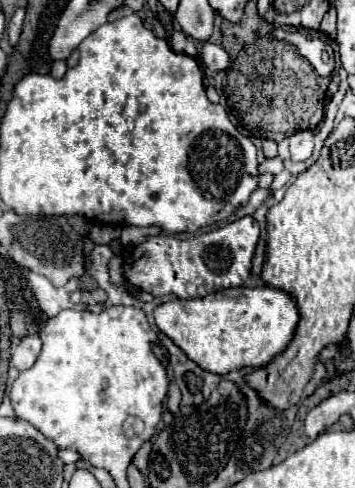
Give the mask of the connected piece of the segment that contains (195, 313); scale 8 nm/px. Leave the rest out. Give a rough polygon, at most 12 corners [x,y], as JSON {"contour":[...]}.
{"contour":[[273,287],[155,307],[159,331],[217,375],[267,365],[299,321]]}

